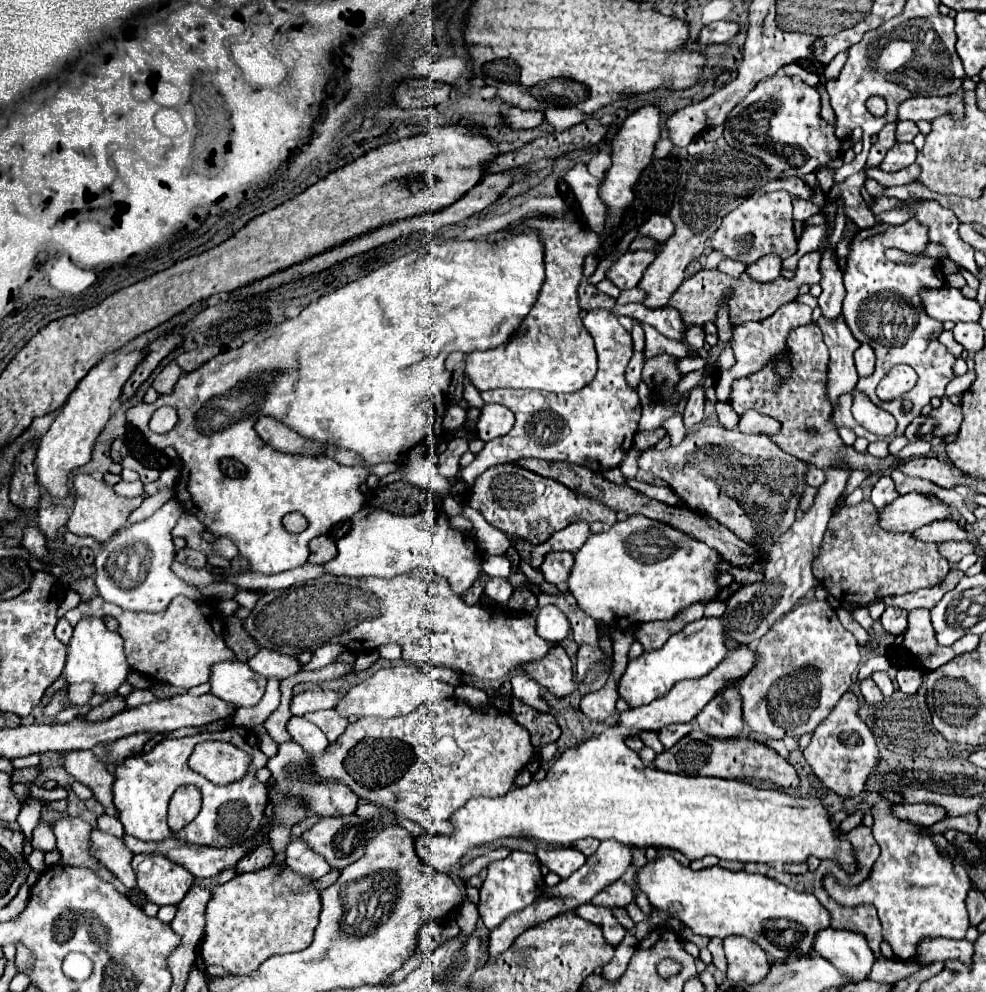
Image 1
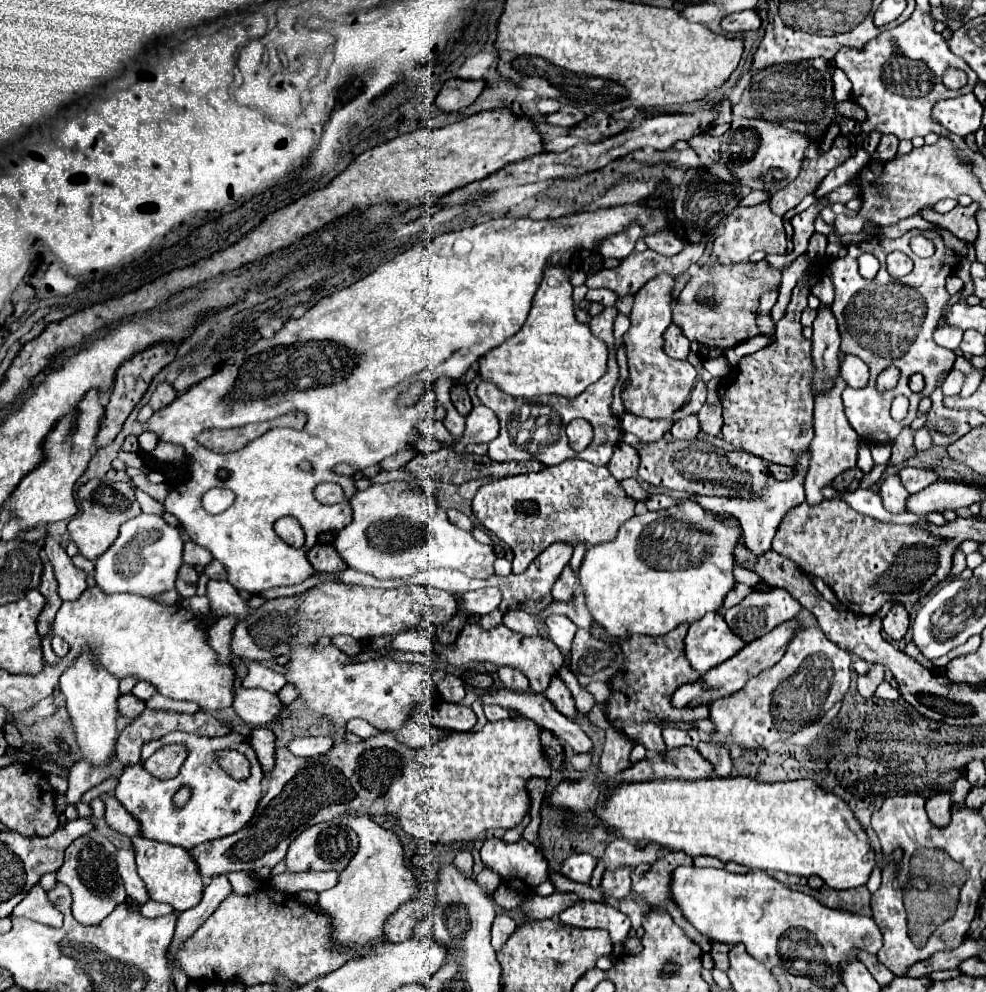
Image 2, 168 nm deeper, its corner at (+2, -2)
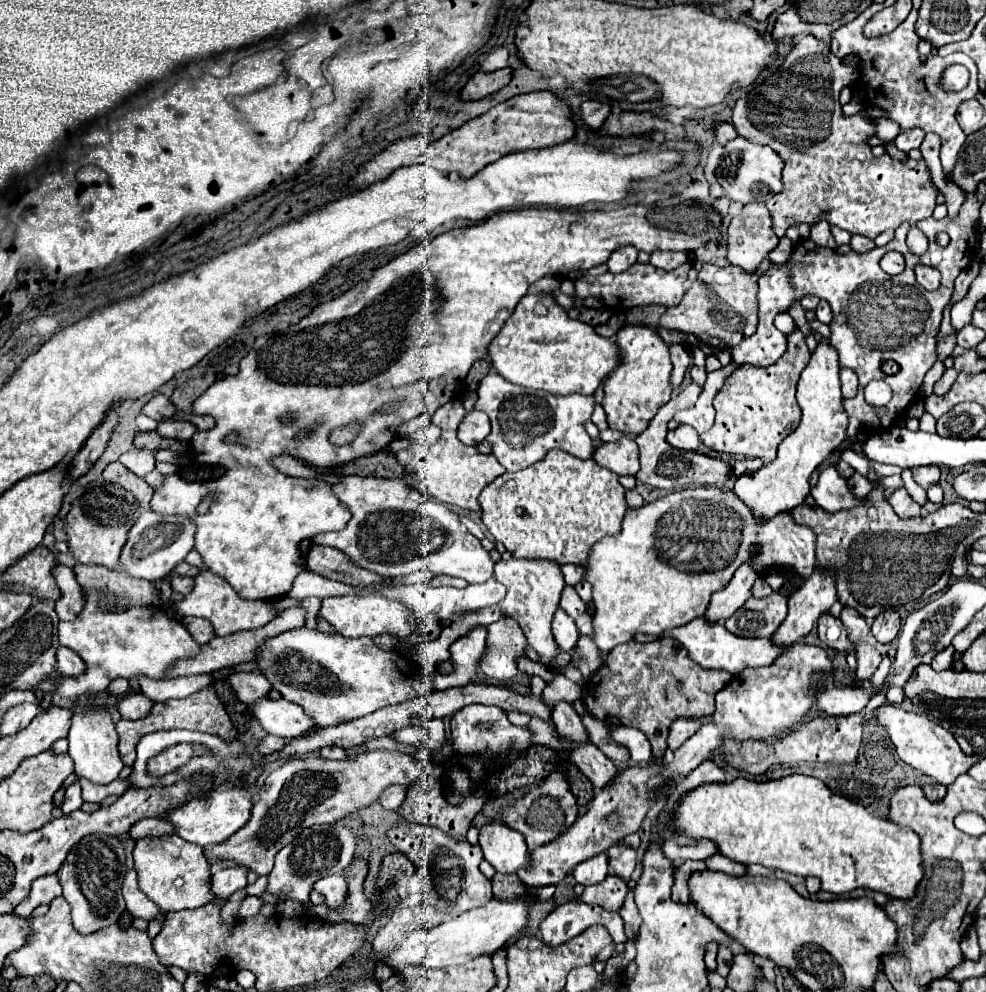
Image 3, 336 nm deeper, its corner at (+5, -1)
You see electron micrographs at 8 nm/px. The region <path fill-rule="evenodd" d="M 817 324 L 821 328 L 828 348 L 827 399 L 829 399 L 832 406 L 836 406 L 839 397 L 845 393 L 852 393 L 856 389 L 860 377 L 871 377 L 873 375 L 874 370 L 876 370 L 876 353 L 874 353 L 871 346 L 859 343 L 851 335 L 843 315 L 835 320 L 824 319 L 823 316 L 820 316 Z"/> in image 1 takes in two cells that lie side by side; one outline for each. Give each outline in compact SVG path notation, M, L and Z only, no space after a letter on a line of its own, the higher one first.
M820 316L817 322L828 348L827 399L832 406L838 405L838 398L852 393L860 380L853 358L860 343L851 335L843 319L828 320Z
M860 343L853 353L855 368L860 377L871 377L876 370L876 353L871 346Z

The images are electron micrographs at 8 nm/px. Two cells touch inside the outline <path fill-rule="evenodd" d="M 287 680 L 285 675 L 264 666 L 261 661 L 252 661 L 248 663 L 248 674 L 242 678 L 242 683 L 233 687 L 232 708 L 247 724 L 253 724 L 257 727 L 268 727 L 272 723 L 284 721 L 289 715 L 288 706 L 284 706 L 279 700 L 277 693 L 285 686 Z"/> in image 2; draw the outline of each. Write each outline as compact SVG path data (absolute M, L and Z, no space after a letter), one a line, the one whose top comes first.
M261 661L248 663L248 674L242 678L244 688L261 688L270 693L278 693L287 683L285 675L264 666Z
M233 687L232 708L247 724L257 727L268 727L272 723L284 721L289 715L288 706L284 706L277 693L270 693L261 688Z

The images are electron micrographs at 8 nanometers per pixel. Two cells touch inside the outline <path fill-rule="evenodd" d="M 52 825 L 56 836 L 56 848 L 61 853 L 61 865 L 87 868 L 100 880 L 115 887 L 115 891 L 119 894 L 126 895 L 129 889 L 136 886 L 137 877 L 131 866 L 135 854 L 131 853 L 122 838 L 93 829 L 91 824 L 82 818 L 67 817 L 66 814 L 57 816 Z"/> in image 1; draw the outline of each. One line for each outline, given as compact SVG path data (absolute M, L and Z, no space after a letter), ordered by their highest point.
M66 814L54 819L53 832L56 836L56 848L61 853L61 865L68 867L87 868L98 878L112 887L119 894L126 895L126 886L118 880L111 870L95 859L91 853L91 831L93 827L82 818L67 817Z
M93 829L91 853L101 864L109 868L127 889L133 889L136 886L137 877L131 866L135 854L131 853L122 838Z

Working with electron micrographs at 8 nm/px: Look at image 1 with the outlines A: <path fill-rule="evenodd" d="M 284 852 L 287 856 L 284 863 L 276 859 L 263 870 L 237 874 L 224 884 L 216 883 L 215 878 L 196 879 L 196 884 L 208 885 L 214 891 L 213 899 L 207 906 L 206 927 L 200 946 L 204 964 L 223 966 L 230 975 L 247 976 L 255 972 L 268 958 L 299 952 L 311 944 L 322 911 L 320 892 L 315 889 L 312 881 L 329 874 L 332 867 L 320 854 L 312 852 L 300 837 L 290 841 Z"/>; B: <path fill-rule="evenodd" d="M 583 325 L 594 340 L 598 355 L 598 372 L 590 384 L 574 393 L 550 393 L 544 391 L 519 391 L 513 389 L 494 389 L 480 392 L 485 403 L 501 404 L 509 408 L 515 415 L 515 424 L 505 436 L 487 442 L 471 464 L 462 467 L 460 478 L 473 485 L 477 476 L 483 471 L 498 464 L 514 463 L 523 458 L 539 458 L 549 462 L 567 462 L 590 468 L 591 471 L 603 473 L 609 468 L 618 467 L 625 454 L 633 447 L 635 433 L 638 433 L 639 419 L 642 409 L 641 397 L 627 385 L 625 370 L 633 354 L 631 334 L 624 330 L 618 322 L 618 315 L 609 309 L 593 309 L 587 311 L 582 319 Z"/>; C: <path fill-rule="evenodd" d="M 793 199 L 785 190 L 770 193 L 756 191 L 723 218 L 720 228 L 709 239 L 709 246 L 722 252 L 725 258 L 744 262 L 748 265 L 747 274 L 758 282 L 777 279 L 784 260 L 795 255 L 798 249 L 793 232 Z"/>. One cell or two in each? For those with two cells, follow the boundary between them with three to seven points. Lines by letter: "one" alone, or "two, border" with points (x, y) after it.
A: two, border (284, 863), (295, 874), (308, 878), (311, 881)
B: one
C: two, border (783, 260), (776, 254), (766, 253), (748, 265)

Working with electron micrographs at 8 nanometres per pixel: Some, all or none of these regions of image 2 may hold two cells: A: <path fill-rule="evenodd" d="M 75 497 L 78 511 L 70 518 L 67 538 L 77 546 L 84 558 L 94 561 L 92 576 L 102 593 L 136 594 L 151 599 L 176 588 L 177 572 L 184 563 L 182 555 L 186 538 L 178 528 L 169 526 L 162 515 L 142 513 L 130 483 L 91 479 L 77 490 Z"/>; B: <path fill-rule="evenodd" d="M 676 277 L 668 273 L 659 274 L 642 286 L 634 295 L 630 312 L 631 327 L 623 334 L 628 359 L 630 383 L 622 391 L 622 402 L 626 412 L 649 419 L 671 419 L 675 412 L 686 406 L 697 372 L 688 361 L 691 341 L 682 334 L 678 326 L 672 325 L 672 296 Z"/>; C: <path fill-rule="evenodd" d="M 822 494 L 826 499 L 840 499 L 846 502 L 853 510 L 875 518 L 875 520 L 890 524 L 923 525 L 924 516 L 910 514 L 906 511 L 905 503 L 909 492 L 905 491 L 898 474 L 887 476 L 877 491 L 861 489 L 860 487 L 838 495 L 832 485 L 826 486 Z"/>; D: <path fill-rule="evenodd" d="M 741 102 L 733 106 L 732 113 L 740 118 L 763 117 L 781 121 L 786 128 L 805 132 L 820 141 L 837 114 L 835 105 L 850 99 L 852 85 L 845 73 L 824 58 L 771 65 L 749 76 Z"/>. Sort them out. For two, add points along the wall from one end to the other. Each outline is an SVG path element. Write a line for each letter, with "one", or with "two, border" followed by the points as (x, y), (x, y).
A: two, border (141, 513), (139, 512), (128, 519), (119, 528), (116, 538), (112, 543), (93, 560)
B: two, border (671, 325), (662, 333), (662, 348), (670, 357), (685, 359)
C: two, border (877, 490), (877, 495), (886, 509), (893, 513), (905, 512)
D: two, border (833, 66), (831, 80), (833, 96), (836, 102)

